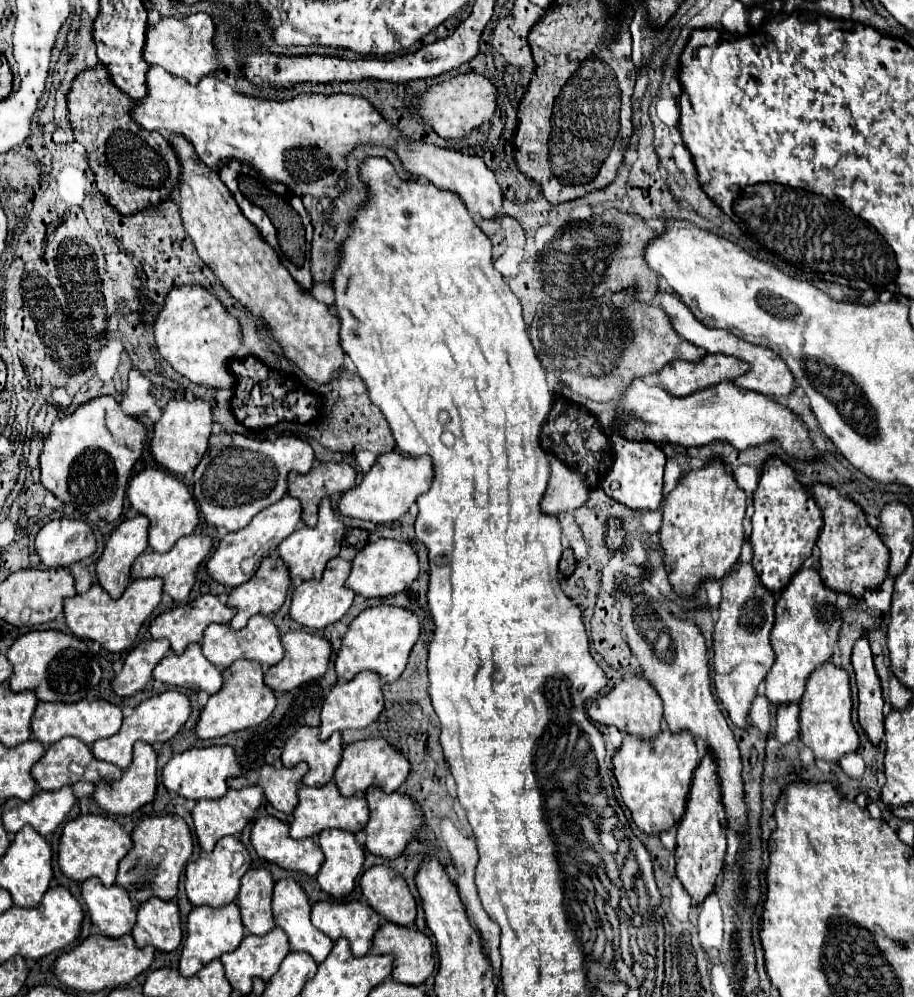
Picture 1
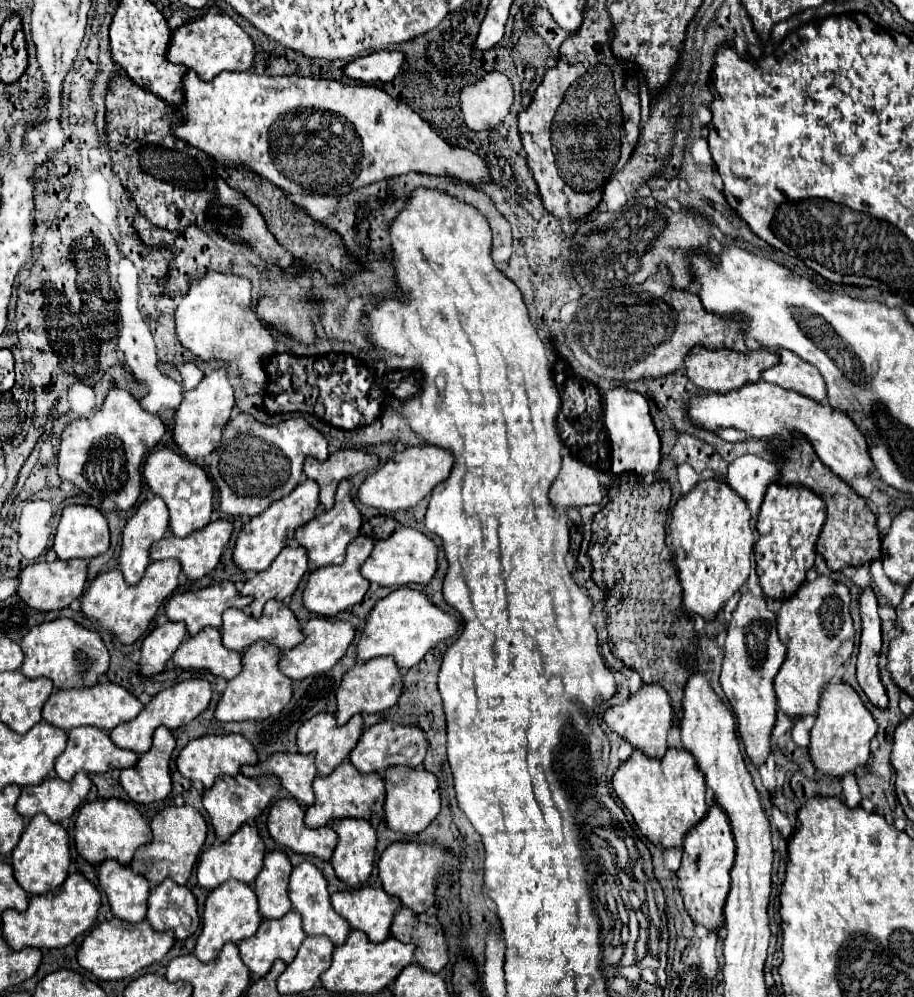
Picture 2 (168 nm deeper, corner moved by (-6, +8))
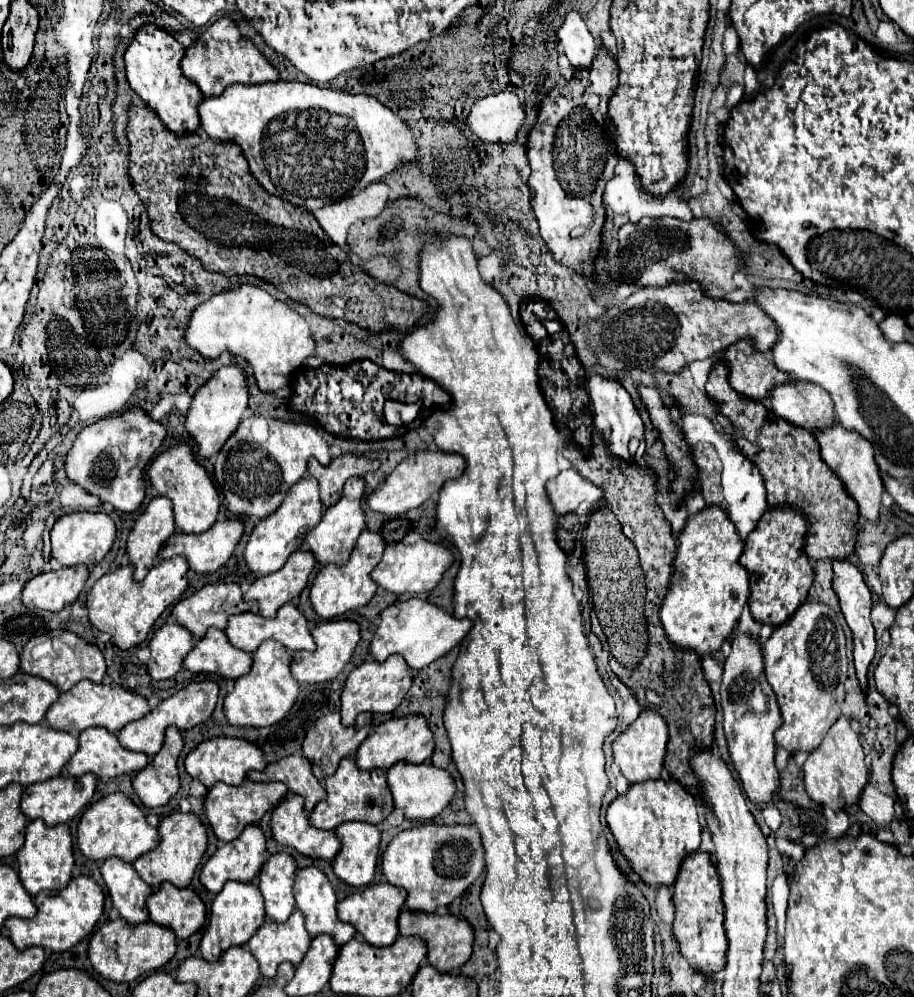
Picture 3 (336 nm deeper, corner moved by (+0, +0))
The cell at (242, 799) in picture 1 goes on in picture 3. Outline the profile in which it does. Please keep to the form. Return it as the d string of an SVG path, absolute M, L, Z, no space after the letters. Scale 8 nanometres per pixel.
M223 782L209 788L209 794L205 798L205 814L209 818L209 824L213 826L213 832L219 840L231 842L235 840L247 824L257 824L265 812L273 810L289 792L289 788L281 782L251 782L239 786L227 786Z

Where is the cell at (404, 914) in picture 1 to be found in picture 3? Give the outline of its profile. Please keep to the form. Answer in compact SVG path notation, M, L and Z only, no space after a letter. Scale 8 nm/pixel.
M419 824L415 828L403 830L399 832L391 844L387 846L387 850L383 852L383 860L381 860L381 870L387 876L389 884L393 886L403 886L409 896L407 896L407 908L409 910L419 910L419 912L437 912L447 908L457 896L461 896L481 874L485 868L485 858L483 858L485 850L481 844L481 834L477 830L475 824L451 824L451 826L443 826L443 824Z

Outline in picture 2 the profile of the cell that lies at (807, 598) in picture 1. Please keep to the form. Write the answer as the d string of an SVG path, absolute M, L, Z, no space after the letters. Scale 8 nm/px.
M817 576L813 582L803 582L799 590L779 608L777 632L787 648L787 656L775 676L773 686L777 694L777 706L789 718L817 714L817 704L823 686L851 656L855 632L849 614L849 604L851 594L843 582L837 582L829 576Z

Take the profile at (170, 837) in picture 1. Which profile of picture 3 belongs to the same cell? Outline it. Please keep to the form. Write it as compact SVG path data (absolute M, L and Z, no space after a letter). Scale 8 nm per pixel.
M173 812L171 816L167 816L159 824L159 834L161 834L161 844L155 850L139 856L133 862L137 874L153 888L157 888L165 880L179 886L179 888L189 886L205 850L207 850L207 828L205 828L205 824L191 812L189 814Z

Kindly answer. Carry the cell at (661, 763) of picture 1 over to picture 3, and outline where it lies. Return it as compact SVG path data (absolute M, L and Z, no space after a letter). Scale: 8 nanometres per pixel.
M675 780L633 784L625 796L611 802L607 826L631 870L649 886L673 886L683 860L699 850L701 822L697 800Z

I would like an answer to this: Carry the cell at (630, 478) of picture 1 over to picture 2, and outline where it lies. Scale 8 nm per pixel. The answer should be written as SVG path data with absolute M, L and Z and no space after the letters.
M625 388L609 390L605 392L605 400L603 400L603 420L611 440L611 474L623 476L633 472L639 478L647 478L655 474L661 462L661 442L649 414L647 400L633 390L625 390Z

